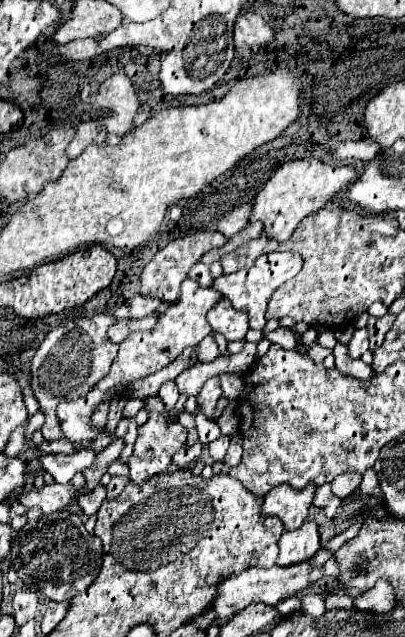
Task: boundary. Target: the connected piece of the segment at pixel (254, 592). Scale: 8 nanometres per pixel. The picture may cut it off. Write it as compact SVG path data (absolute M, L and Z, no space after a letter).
M308 561L304 565L290 565L290 567L280 567L280 565L272 565L268 569L258 569L252 567L240 575L232 575L228 579L224 579L218 585L218 597L212 603L214 613L222 619L228 621L230 617L234 617L240 609L252 605L252 603L264 603L264 605L278 605L278 601L294 597L302 591L308 591L318 579L324 577L322 567L312 567Z

